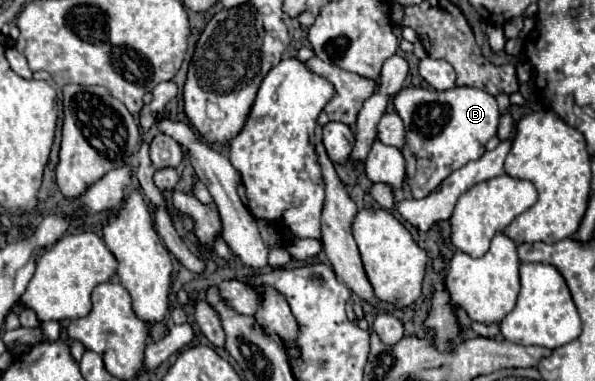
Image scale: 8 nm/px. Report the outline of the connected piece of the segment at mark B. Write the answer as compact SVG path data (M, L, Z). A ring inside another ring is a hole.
M457 86L445 92L403 88L393 102L407 130L407 142L401 152L405 156L407 178L415 200L425 198L449 176L449 172L461 168L461 164L477 160L485 152L489 138L497 134L501 118L495 96L471 86Z

